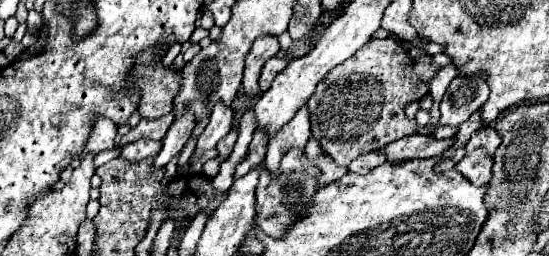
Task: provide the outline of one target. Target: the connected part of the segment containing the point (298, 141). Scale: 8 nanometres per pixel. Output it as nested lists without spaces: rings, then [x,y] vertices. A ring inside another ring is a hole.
[[[302,105],[298,113],[280,131],[276,131],[270,137],[266,159],[264,159],[268,171],[276,177],[282,155],[292,147],[304,147],[308,137],[310,137],[310,113],[308,113],[308,105]]]

